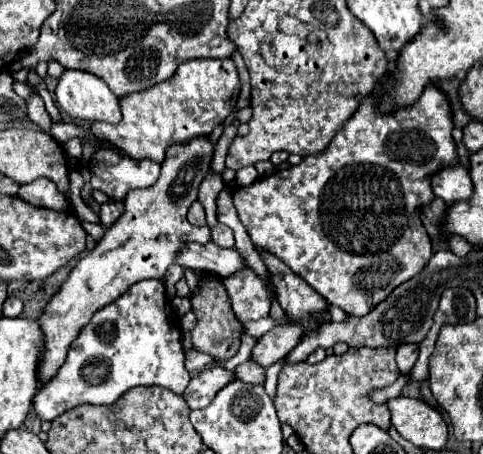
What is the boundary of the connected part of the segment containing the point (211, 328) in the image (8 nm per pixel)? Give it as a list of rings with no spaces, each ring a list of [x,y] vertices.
[[[207,280],[207,284],[197,284],[193,296],[191,296],[193,312],[197,316],[197,326],[193,328],[193,348],[211,354],[217,362],[225,362],[233,358],[239,350],[239,338],[243,334],[243,324],[235,318],[231,312],[231,300],[227,300],[227,290],[223,288],[221,280]]]

